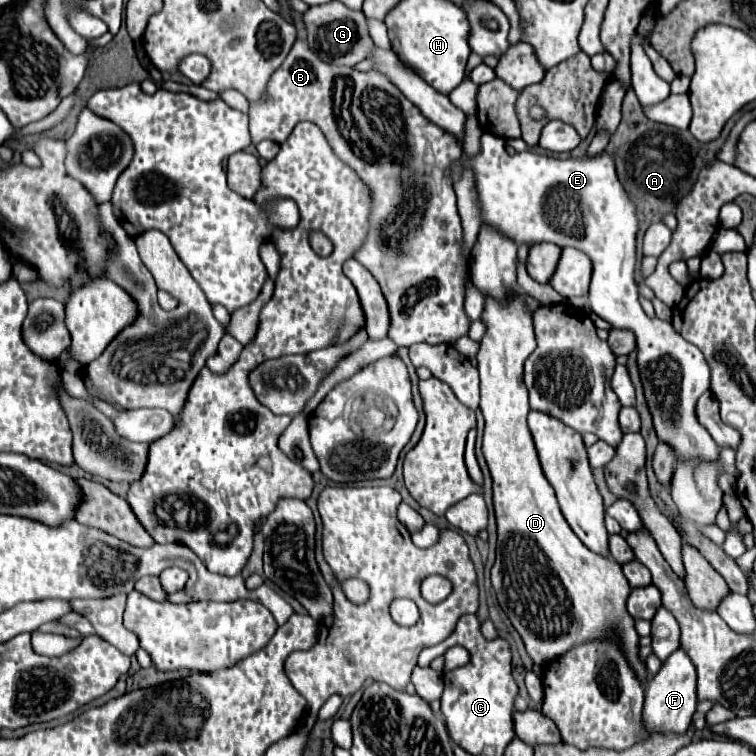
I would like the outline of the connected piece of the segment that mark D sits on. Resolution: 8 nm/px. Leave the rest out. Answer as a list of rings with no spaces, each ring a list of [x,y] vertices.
[[[520,295],[512,297],[508,303],[500,305],[486,297],[486,309],[482,313],[486,323],[486,335],[480,341],[478,351],[478,371],[480,371],[480,409],[486,419],[482,451],[494,481],[494,511],[498,521],[498,549],[492,567],[492,587],[496,591],[498,603],[512,621],[514,629],[520,633],[528,655],[536,665],[546,665],[562,655],[566,655],[574,645],[584,645],[590,641],[614,639],[622,649],[626,661],[630,663],[636,677],[646,681],[646,663],[640,659],[640,637],[636,635],[636,621],[626,611],[626,599],[630,595],[630,585],[622,575],[622,569],[614,559],[592,553],[574,535],[570,525],[560,513],[554,489],[544,479],[538,463],[534,439],[530,439],[530,429],[526,423],[530,403],[528,391],[522,379],[524,363],[536,347],[532,315],[528,313]]]

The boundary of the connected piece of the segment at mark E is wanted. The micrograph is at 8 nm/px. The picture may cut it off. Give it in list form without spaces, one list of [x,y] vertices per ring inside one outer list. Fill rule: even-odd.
[[[482,133],[480,137],[480,151],[478,155],[462,157],[452,161],[450,165],[450,181],[452,185],[462,179],[464,171],[472,171],[474,183],[476,183],[476,193],[478,193],[478,209],[480,209],[480,219],[482,225],[492,227],[494,231],[500,231],[504,237],[512,239],[514,243],[526,243],[536,245],[536,243],[554,243],[558,247],[576,247],[584,251],[594,263],[596,263],[596,283],[590,283],[590,297],[588,305],[590,309],[608,321],[616,329],[632,329],[638,341],[638,365],[640,365],[640,375],[646,391],[646,399],[654,417],[654,429],[660,441],[666,441],[674,447],[676,455],[682,457],[692,457],[702,461],[710,461],[718,457],[718,447],[714,439],[710,439],[710,433],[698,423],[696,417],[696,401],[700,399],[702,393],[708,391],[710,387],[710,369],[704,359],[704,355],[682,339],[672,323],[660,321],[660,319],[650,319],[644,315],[642,305],[638,301],[638,285],[636,285],[636,235],[638,235],[638,217],[636,217],[636,207],[634,201],[626,195],[626,189],[622,187],[616,167],[614,167],[614,157],[608,151],[602,151],[596,157],[582,157],[582,159],[556,159],[532,151],[524,153],[506,153],[506,143],[502,137],[496,137],[492,133]]]

